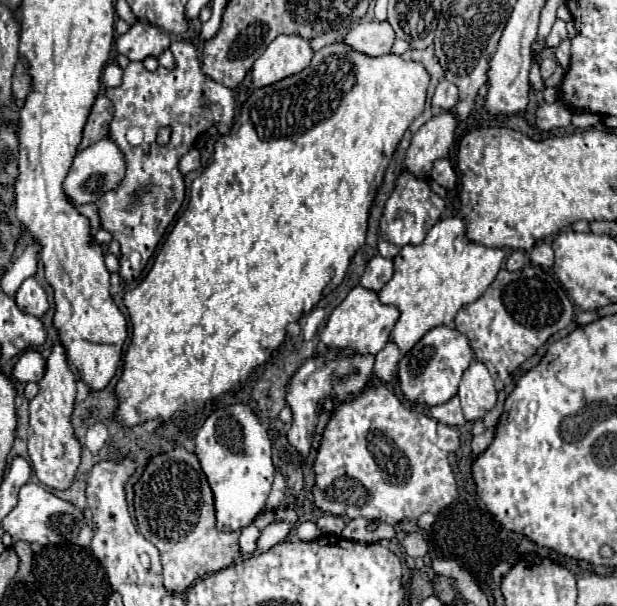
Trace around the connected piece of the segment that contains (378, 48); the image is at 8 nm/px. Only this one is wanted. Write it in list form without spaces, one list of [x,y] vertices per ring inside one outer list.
[[[362,20],[356,26],[352,26],[346,32],[346,36],[342,38],[342,42],[348,44],[350,48],[354,48],[356,52],[372,56],[372,58],[388,54],[394,40],[396,40],[396,36],[394,36],[394,30],[390,28],[390,24],[378,22],[378,20],[372,20],[372,22]]]

